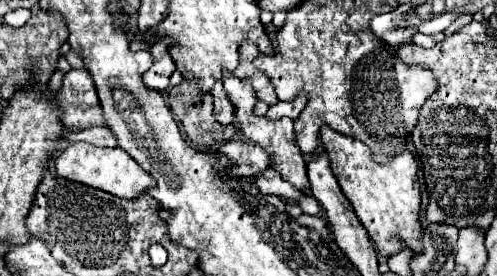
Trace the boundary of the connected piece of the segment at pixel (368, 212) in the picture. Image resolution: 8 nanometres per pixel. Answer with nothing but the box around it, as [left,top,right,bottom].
[321,126,423,256]

